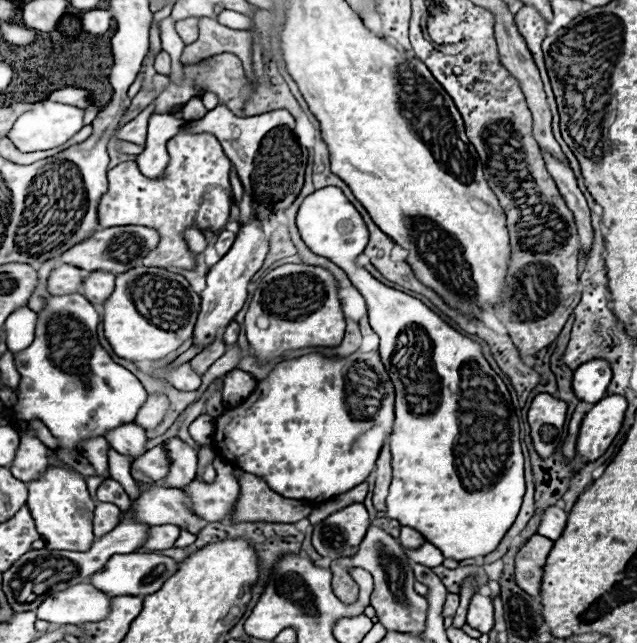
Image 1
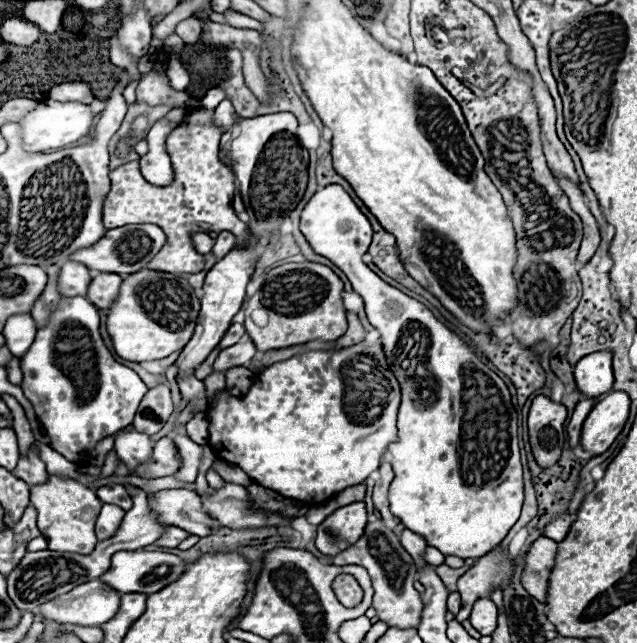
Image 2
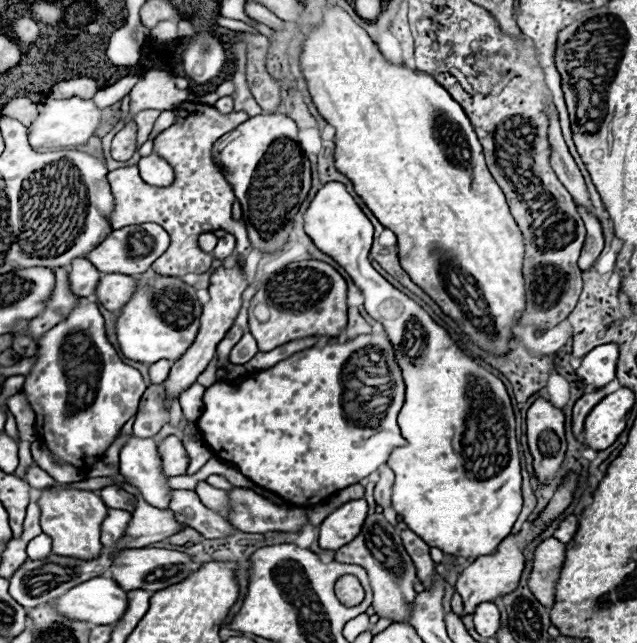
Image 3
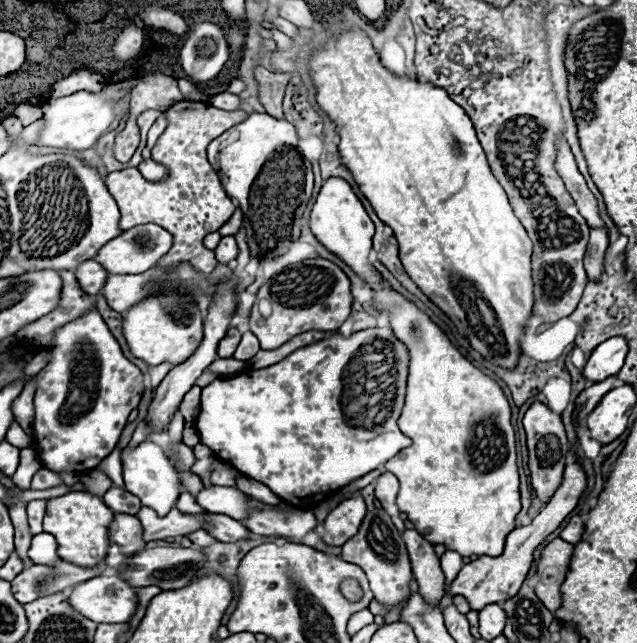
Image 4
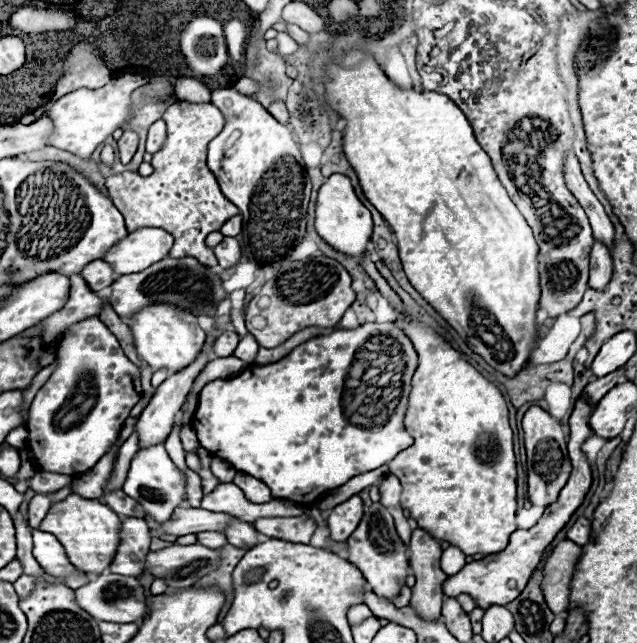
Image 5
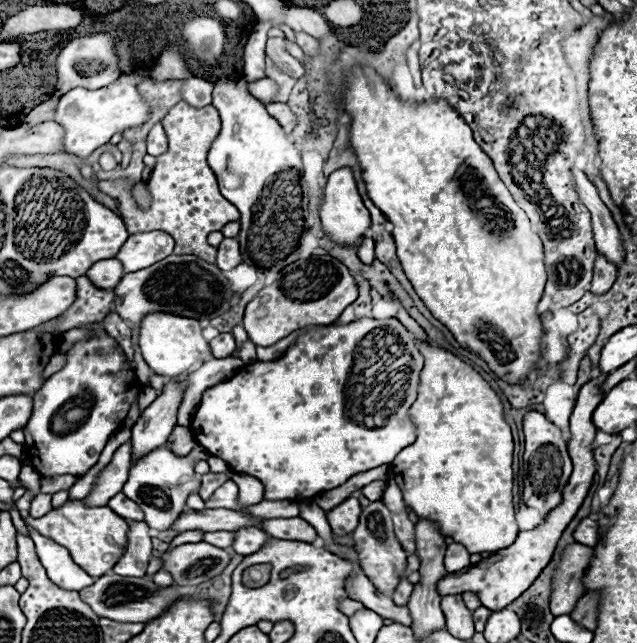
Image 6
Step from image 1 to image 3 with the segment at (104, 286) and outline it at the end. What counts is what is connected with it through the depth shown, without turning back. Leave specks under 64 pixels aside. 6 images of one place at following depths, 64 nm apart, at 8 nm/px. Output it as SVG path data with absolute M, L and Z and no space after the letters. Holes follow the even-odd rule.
M102 274L96 286L94 298L108 310L120 310L134 292L134 276L124 274Z

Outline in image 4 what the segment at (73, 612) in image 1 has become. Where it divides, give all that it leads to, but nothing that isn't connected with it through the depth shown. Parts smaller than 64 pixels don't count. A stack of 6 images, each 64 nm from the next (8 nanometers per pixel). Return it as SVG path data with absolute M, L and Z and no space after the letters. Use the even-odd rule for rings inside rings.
M102 574L74 586L68 604L96 624L122 624L136 610L136 590L128 588L120 576Z

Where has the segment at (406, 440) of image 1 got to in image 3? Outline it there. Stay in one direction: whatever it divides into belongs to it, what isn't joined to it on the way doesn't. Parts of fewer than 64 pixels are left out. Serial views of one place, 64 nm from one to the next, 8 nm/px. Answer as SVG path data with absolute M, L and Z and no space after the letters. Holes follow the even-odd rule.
M328 182L324 184L314 200L310 202L306 214L304 214L304 230L306 234L312 238L312 242L316 244L316 248L324 254L328 254L332 260L336 260L352 278L352 282L360 288L360 292L364 294L364 308L368 312L368 316L376 322L380 322L384 326L384 332L388 334L388 340L392 344L392 348L396 350L396 362L400 366L400 372L402 372L402 380L406 384L406 402L398 414L398 426L402 430L402 436L406 440L406 446L398 446L390 452L388 456L388 466L394 470L396 474L396 482L394 482L394 488L392 488L392 508L396 510L398 516L402 516L402 522L408 524L408 528L412 532L416 532L428 546L434 546L434 548L440 548L444 554L454 554L454 556L464 556L464 558L478 558L478 556L486 556L486 554L492 554L496 552L498 544L510 534L514 522L518 520L518 514L522 510L522 476L520 476L520 456L518 456L518 442L516 442L516 422L514 422L514 410L512 410L512 404L510 404L510 396L506 392L506 386L502 384L500 378L496 378L492 372L488 372L486 368L482 368L480 364L476 364L468 354L464 354L464 350L458 348L458 344L450 338L448 330L442 328L440 324L436 324L432 320L432 316L420 306L416 304L412 298L408 298L406 294L402 294L400 290L396 290L392 284L388 284L370 264L368 260L368 252L370 252L370 246L372 246L372 234L374 234L374 226L370 224L370 220L364 216L364 212L360 210L360 206L354 202L354 198L348 194L346 186L344 184L338 184L338 182Z

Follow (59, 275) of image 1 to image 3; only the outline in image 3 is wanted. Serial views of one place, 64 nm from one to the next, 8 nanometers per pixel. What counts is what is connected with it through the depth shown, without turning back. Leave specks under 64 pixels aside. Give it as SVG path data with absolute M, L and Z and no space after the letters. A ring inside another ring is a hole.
M76 258L66 266L66 270L68 270L70 292L74 296L92 296L94 294L94 288L100 280L100 272L88 260Z

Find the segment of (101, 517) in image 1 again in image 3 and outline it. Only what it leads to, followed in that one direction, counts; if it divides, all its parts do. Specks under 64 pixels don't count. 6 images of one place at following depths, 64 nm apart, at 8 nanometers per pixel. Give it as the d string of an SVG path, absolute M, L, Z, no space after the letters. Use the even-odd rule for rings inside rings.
M116 508L106 510L106 518L102 522L102 544L116 544L120 536L124 536L124 528L128 526L130 512L120 512Z

